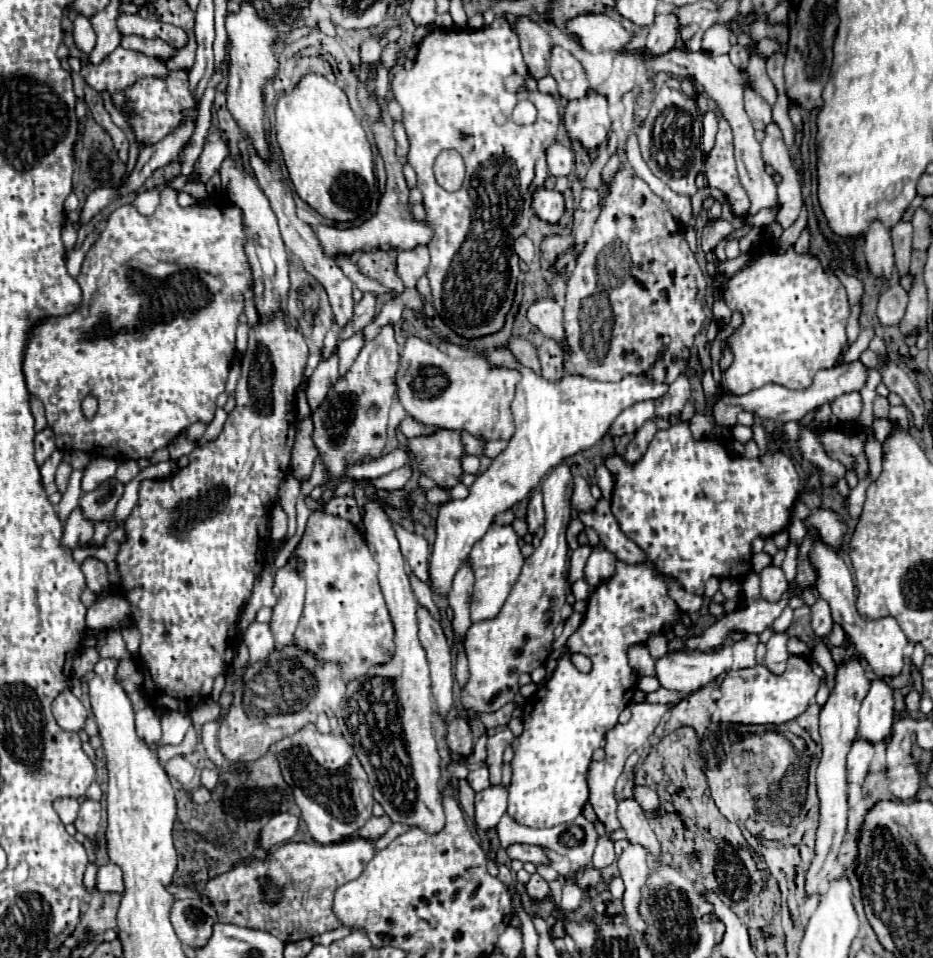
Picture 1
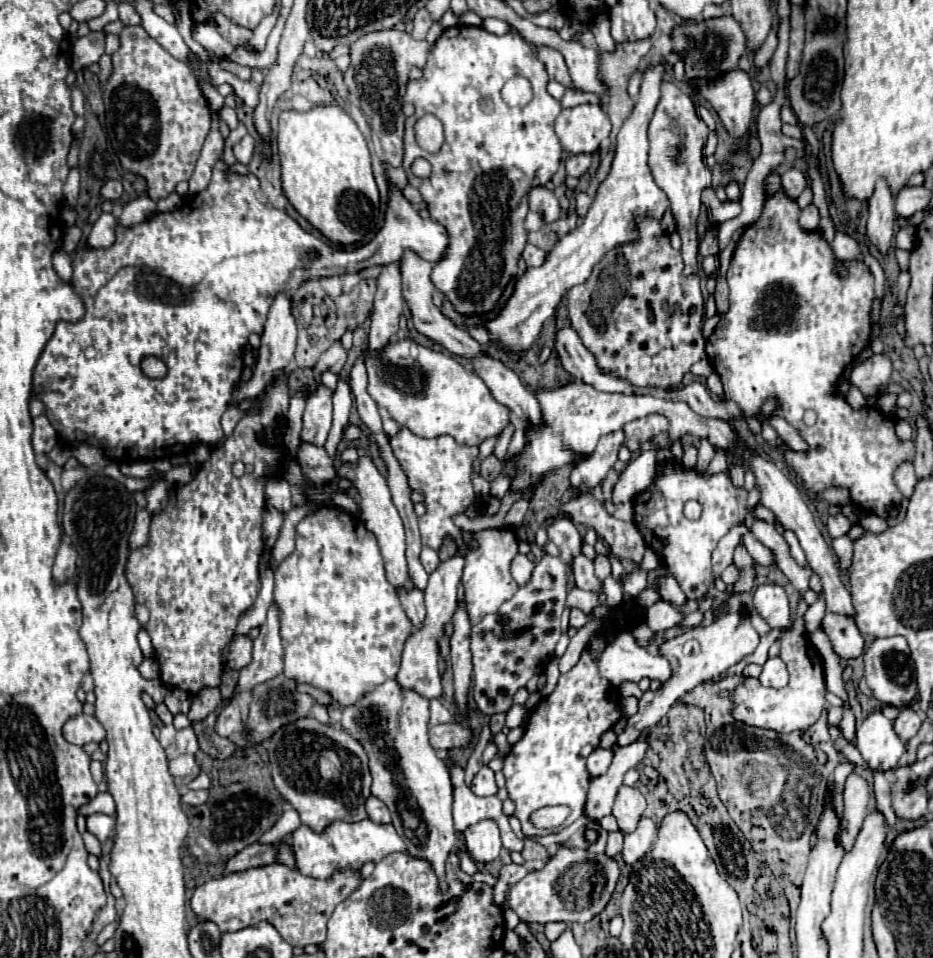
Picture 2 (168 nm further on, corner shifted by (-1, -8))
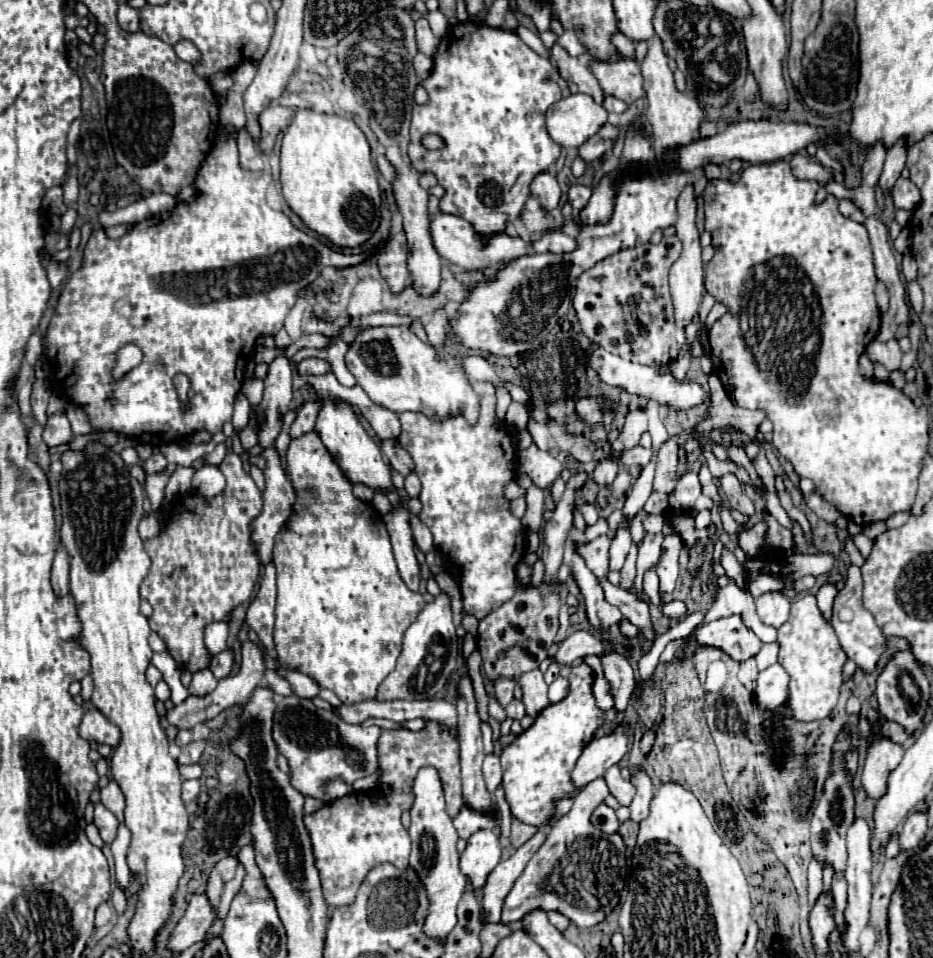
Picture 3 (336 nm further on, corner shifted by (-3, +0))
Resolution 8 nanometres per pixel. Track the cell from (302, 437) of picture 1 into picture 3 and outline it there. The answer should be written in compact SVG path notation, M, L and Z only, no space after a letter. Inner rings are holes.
M306 401L302 405L302 409L296 413L294 423L290 425L290 439L296 439L296 437L300 437L304 433L310 433L314 429L318 409L320 409L320 403L316 403L316 401Z

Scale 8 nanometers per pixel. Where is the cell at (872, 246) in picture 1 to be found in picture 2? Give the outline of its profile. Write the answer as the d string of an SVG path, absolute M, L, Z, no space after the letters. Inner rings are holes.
M878 181L874 195L868 201L870 215L868 215L868 239L878 249L880 255L886 255L894 241L894 197L884 181Z

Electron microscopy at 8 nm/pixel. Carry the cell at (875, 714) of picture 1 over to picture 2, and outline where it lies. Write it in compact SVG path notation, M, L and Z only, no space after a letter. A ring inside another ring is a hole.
M870 713L856 731L856 747L872 769L888 771L898 765L904 743L894 735L892 721L882 713Z

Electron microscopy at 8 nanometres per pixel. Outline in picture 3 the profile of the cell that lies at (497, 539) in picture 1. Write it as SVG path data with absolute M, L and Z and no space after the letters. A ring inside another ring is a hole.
M474 381L472 387L480 397L480 417L474 425L470 425L462 415L434 421L424 413L400 413L398 417L402 423L402 433L398 443L410 453L414 471L422 481L420 521L432 531L434 547L446 555L448 561L454 561L464 611L476 619L484 619L488 611L494 611L500 607L500 603L506 603L516 593L516 567L524 557L524 527L520 519L510 513L510 499L504 495L506 485L516 477L514 431L504 427L504 423L496 417L494 385L486 381Z

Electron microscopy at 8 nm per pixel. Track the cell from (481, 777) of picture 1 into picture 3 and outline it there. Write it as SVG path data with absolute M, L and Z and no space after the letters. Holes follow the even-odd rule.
M486 755L482 773L484 773L484 781L486 781L488 791L494 793L496 787L502 783L502 767L500 767L500 759L498 759L496 755Z

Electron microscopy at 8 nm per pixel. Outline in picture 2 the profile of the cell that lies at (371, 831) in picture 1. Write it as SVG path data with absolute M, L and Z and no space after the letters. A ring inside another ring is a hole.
M364 819L360 823L336 821L322 835L314 833L306 825L300 825L292 833L292 849L296 855L296 867L302 875L324 879L324 877L330 877L336 869L360 869L368 861L378 863L390 853L406 851L406 843L400 839L400 835L390 823L378 825L370 819Z

